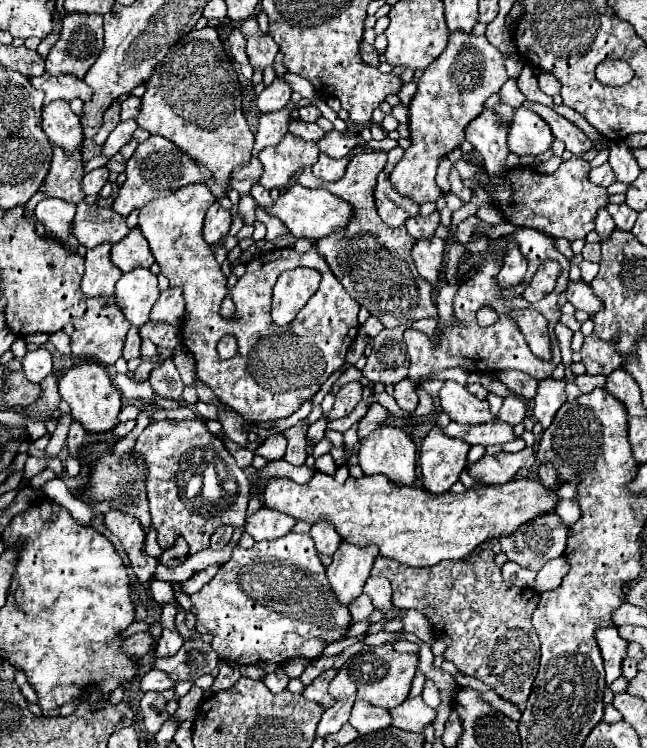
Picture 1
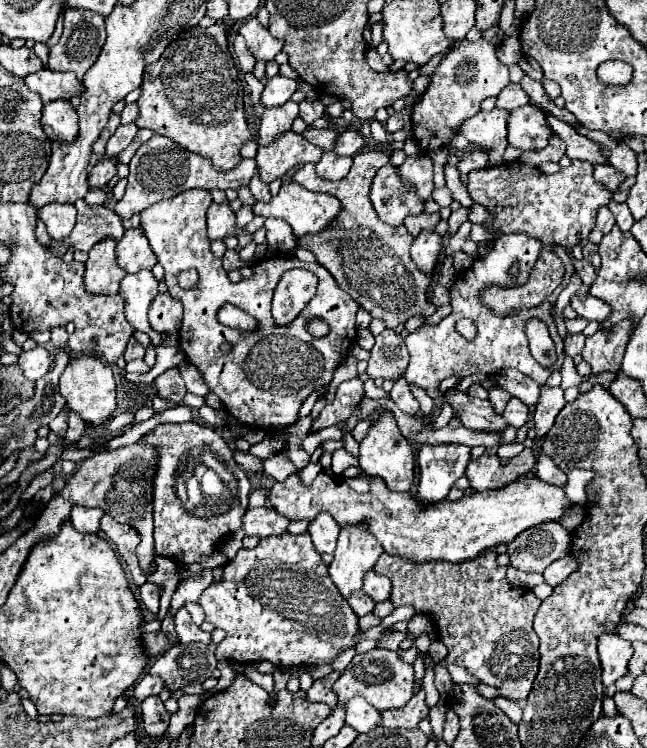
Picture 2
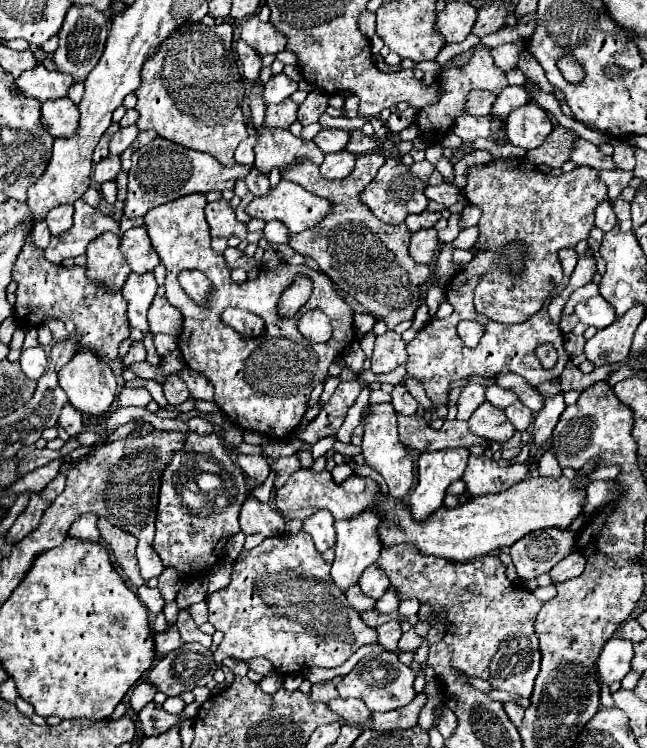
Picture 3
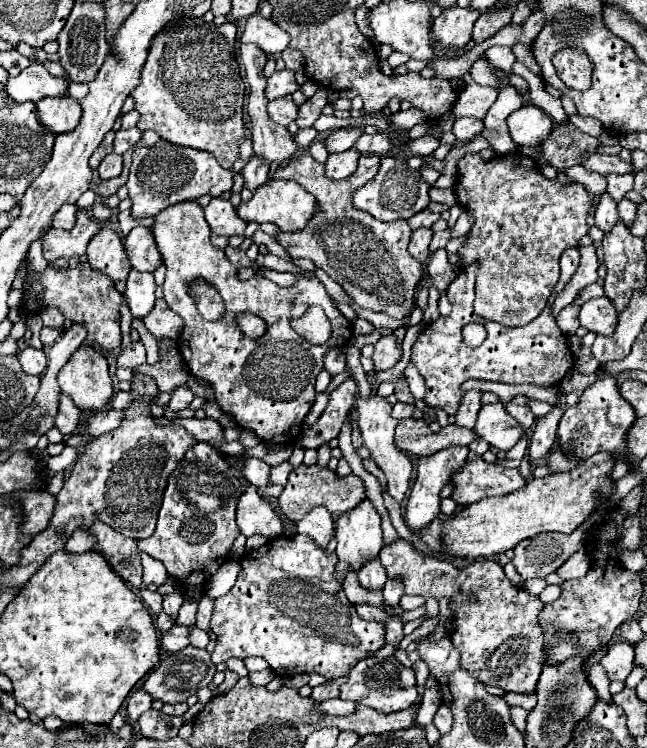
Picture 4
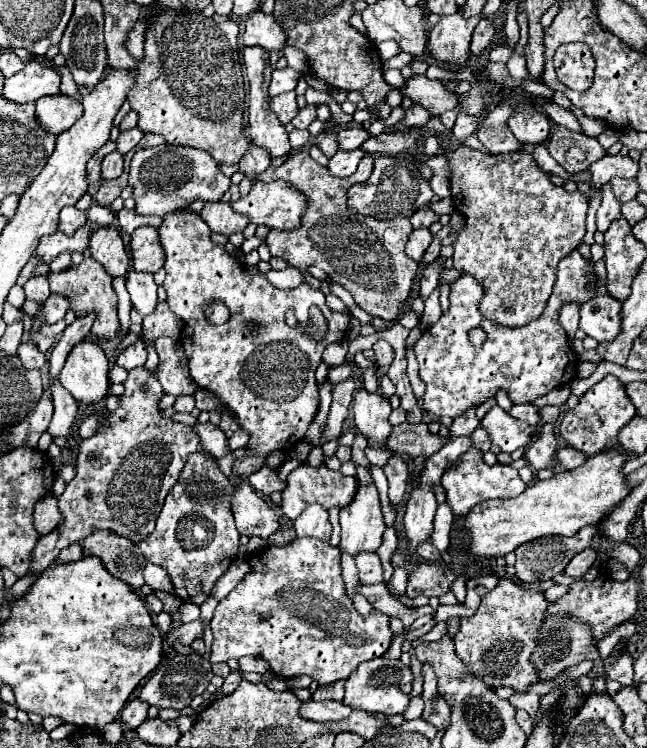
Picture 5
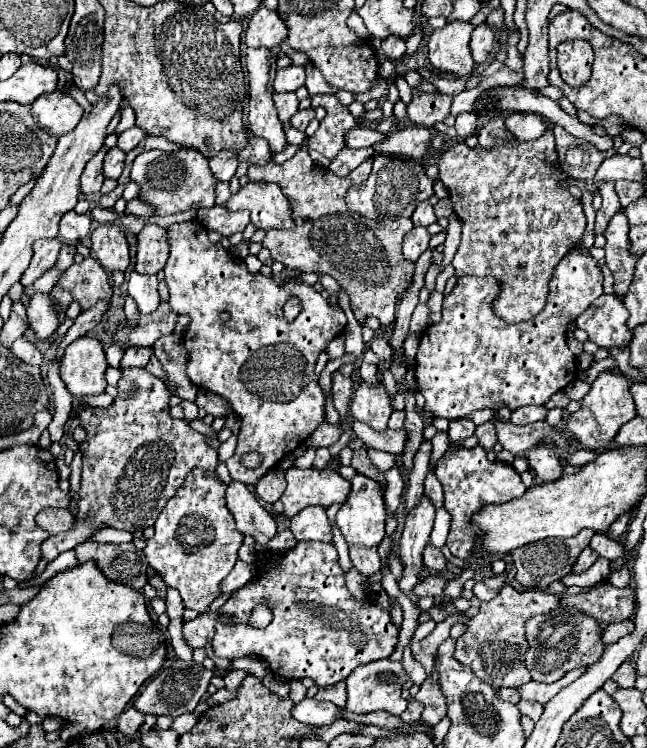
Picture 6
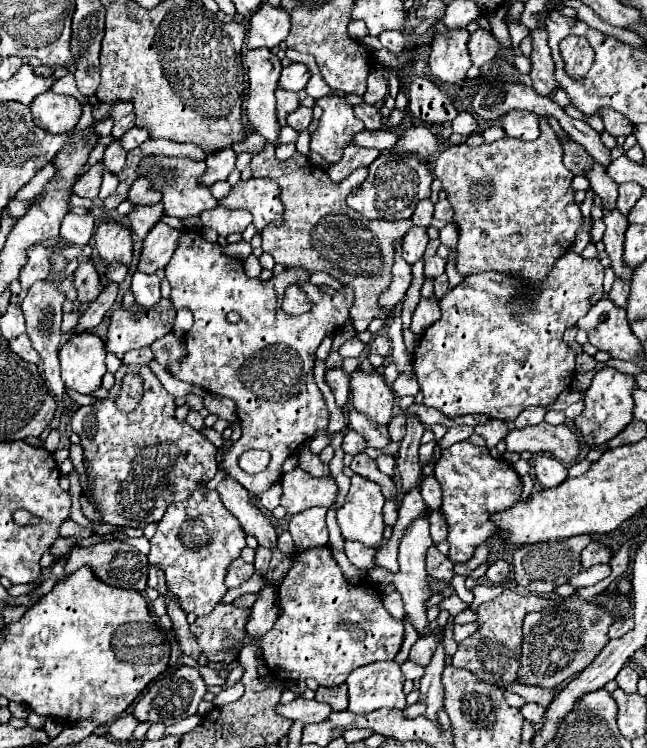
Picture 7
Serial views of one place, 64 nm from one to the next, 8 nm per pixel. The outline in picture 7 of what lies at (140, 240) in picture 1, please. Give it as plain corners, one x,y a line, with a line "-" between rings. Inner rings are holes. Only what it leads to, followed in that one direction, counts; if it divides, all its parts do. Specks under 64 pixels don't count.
158,222
144,238
138,270
144,274
154,274
170,262
172,252
176,250
178,232
162,222

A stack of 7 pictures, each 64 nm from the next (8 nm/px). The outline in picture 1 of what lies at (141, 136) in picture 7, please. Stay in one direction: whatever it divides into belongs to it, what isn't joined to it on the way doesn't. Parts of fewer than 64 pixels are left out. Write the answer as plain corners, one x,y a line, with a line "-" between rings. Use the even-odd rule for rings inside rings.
120,120
118,126
114,128
114,132
108,136
106,144
102,146
100,154
106,156
106,158
112,158
112,156
114,156
116,152
120,152
120,148
132,138
132,134
134,134
136,128
138,128
136,120

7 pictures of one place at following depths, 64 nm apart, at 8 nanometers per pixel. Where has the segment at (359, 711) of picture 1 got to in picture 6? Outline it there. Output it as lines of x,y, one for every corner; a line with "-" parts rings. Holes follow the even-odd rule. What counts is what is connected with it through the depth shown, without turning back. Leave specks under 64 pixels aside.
304,698
302,702
298,702
292,710
292,716
304,724
314,724
314,726
322,726
322,724
332,724
334,720
340,718
342,708
336,708
336,704
328,704
328,702
318,702
314,698

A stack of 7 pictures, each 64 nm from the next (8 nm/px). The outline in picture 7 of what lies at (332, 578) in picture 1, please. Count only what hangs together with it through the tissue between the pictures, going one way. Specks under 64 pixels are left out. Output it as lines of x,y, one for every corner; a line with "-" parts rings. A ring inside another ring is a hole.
354,474
346,502
336,512
342,536
346,540
358,540
366,546
378,546
384,532
382,506
384,496
380,486

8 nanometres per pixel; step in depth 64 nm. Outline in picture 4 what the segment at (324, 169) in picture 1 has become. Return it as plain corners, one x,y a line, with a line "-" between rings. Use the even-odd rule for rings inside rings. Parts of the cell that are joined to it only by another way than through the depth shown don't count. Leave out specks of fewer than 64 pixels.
346,150
340,154
330,154
324,168
326,168
326,176
328,178
348,178
356,172
356,162
358,162
358,152
356,150

